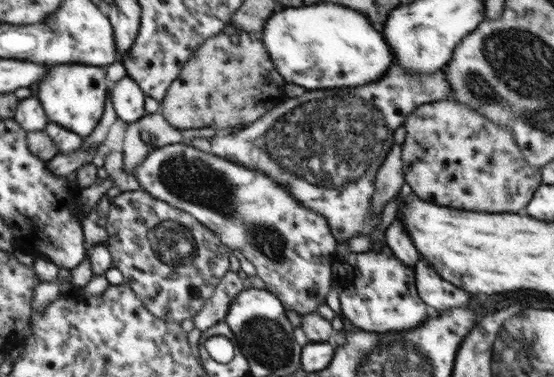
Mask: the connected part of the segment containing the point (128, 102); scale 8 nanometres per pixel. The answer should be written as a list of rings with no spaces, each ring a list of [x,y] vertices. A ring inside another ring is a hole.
[[[125,76],[112,87],[112,103],[118,118],[128,124],[138,121],[146,114],[144,109],[145,93],[130,77]]]

